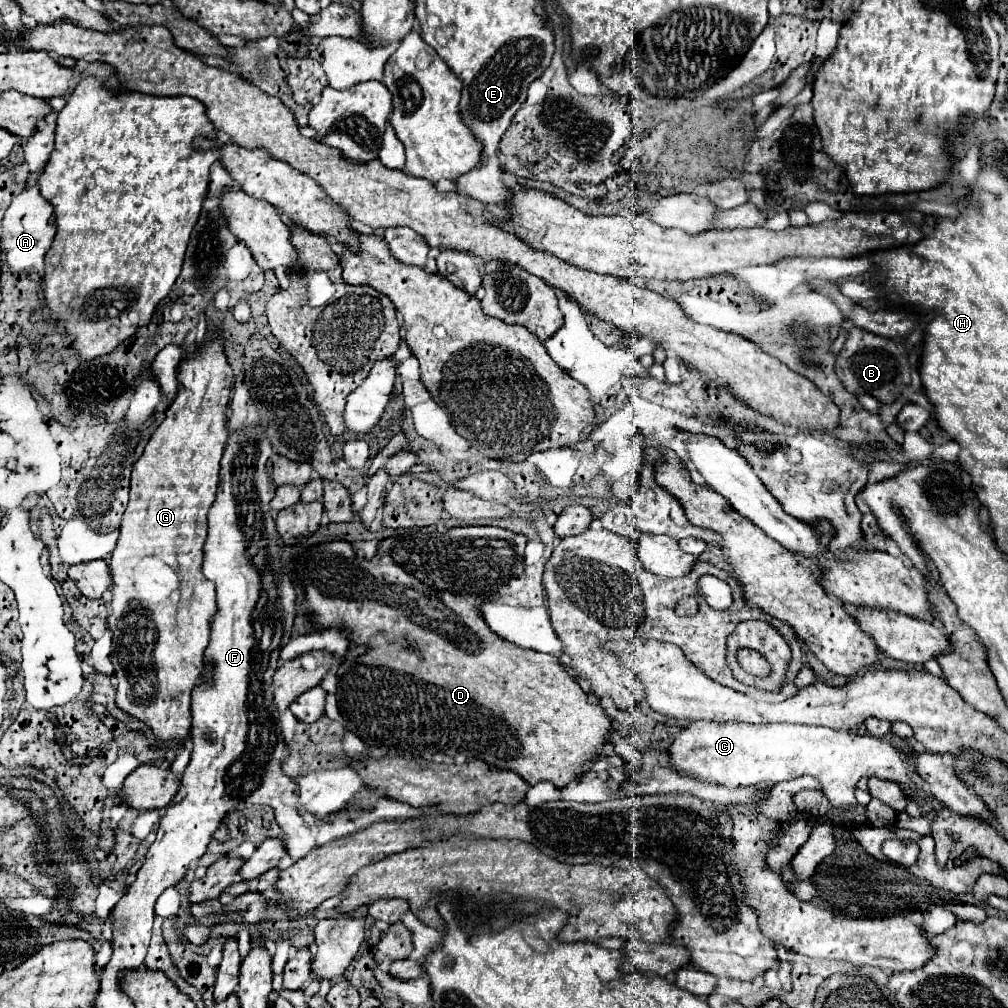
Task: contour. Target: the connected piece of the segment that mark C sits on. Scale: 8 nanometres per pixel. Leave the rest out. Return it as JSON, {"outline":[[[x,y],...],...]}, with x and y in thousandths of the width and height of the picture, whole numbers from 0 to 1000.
{"outline":[[[687,716],[685,720],[677,722],[671,734],[665,740],[665,756],[671,764],[694,772],[694,774],[704,774],[714,780],[762,780],[762,778],[772,778],[778,774],[792,772],[796,768],[808,770],[813,780],[817,790],[823,794],[825,800],[843,800],[841,806],[837,808],[821,808],[827,815],[851,815],[860,816],[859,800],[849,798],[847,784],[849,776],[855,770],[869,770],[885,776],[895,776],[903,778],[903,766],[905,756],[901,750],[895,754],[895,746],[891,746],[883,736],[867,732],[863,728],[853,730],[849,724],[839,726],[839,724],[823,724],[815,720],[792,720],[792,718],[760,718],[760,720],[740,720],[734,716],[724,716],[724,718],[710,718],[710,716]]]}

